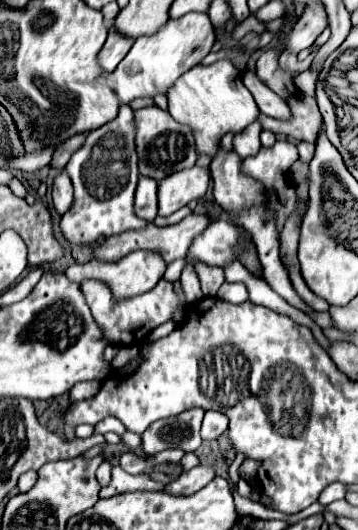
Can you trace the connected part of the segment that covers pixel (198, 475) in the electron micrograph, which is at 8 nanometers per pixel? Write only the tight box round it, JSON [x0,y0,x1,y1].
[165,465,215,493]

